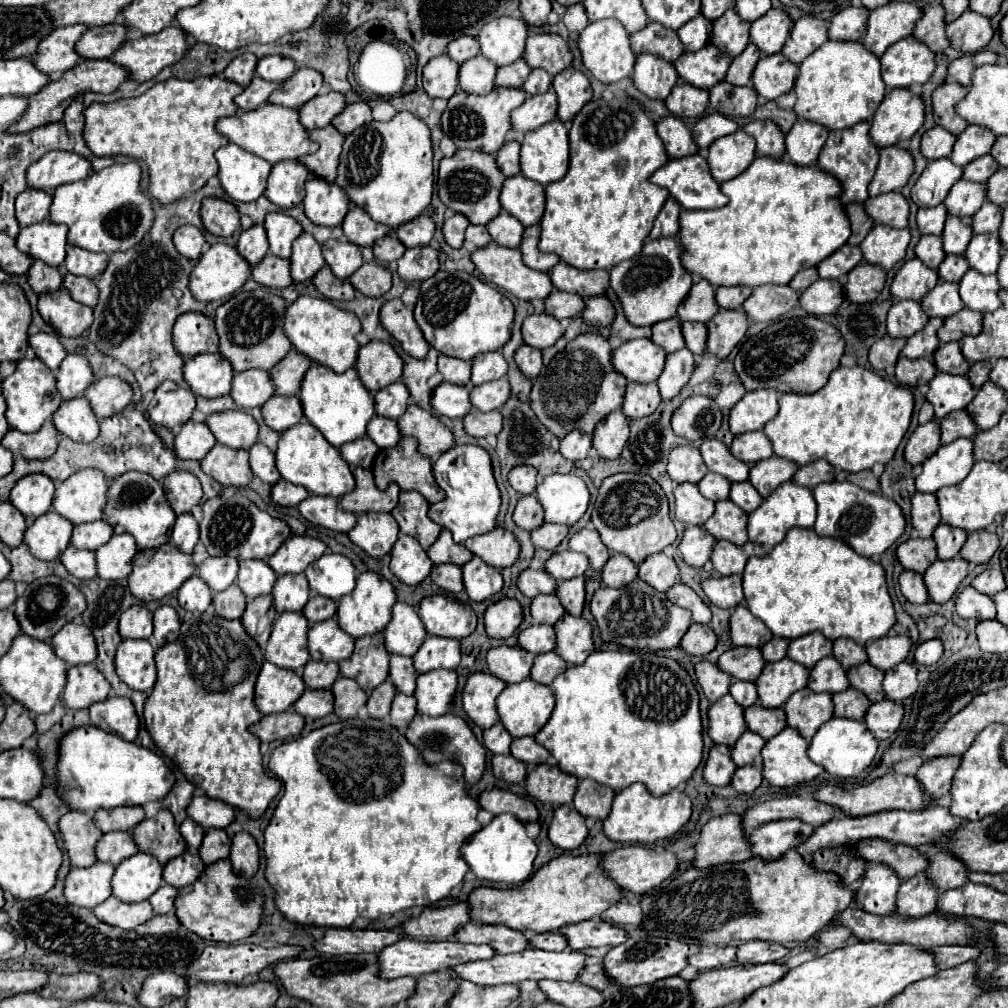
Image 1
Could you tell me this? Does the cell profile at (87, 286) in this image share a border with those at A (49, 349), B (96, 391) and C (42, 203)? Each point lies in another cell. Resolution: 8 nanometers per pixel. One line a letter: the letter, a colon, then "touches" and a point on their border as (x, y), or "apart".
A: apart
B: apart
C: apart

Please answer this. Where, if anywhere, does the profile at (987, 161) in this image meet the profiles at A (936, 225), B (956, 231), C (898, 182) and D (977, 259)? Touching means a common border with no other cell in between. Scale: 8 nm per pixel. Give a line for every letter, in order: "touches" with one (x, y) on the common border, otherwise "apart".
A: apart
B: apart
C: apart
D: apart

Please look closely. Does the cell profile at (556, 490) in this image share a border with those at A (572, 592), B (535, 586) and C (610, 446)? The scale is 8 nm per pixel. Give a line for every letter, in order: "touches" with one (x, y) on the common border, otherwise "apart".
A: apart
B: apart
C: apart

